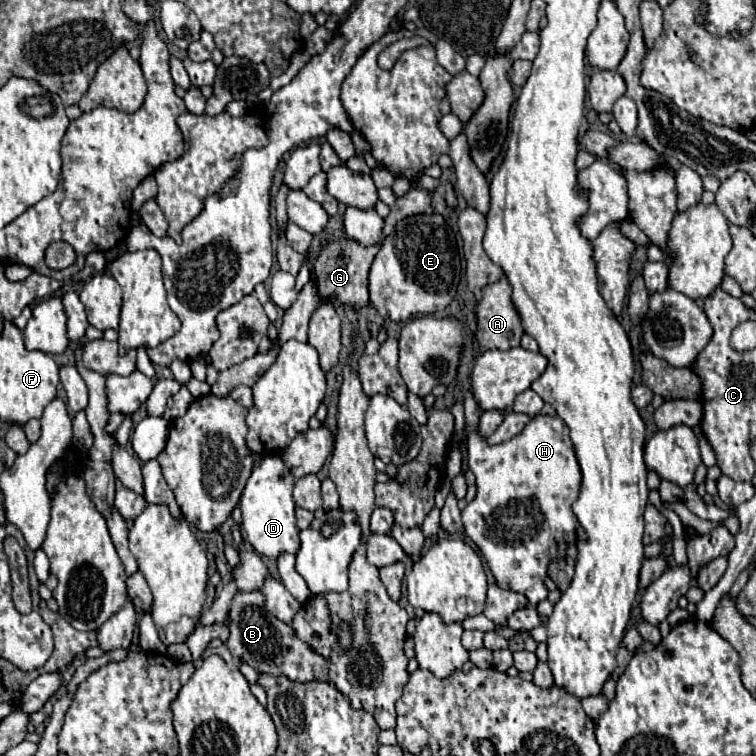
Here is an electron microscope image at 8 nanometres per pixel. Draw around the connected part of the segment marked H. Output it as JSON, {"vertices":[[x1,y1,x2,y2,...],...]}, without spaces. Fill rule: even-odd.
{"vertices":[[465,394,465,424,469,428,467,434,467,446,469,446,469,470,477,476,477,496,471,504,467,504,467,508,463,510,463,526,465,526,465,534,479,546,479,550,483,552,489,570,493,572,497,584,501,588,509,588,513,592,525,594,529,604,539,604,547,598,547,588,543,584,543,576,547,574,547,564,553,558,563,558,565,556,565,546,573,544,577,540,577,536,583,536,581,532,577,534,577,518,571,512,573,502,579,496,579,488,581,488,581,468,579,462,575,458,575,450,573,444,569,440,569,428,565,426,565,422,559,416,535,416,531,418,531,422,525,426,525,430,521,434,517,434,515,438,511,438,509,442,497,444,497,446,489,446,485,444,483,436,479,434,479,408,475,406,475,398,471,394],[517,506,529,510,531,506,535,508,535,520,533,526,525,526,525,528,511,528,511,524,519,524,519,516,517,516]]}

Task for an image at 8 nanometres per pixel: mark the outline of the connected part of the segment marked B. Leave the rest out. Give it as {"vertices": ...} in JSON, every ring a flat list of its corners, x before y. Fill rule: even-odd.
{"vertices":[[237,592,231,604,231,636,227,640,227,648,235,658,245,660,251,668,255,668,259,674,267,672,273,676,287,676,295,682,309,682,309,680,327,680,327,660,315,652,309,650,307,644,295,638,293,628,269,614,263,604,261,592]]}

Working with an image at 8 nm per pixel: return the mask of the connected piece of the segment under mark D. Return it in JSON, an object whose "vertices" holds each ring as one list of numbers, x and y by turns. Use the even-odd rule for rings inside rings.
{"vertices":[[265,456,261,460,261,464,253,468,253,474,249,476,243,494,241,494,239,508,243,512,243,529,247,532,246,541,263,556,277,558,283,552,295,554,299,550,299,528,295,524,295,502,293,502,293,496,291,496,293,484,295,484,295,476,285,466,283,458,281,456]]}

